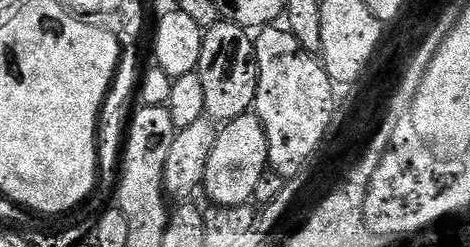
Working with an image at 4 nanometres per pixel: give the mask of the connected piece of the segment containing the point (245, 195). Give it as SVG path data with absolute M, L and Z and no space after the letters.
M250 112L224 123L217 131L215 148L211 148L211 160L207 160L207 172L203 183L203 194L215 206L244 206L250 201L259 180L267 173L269 153L267 132Z

